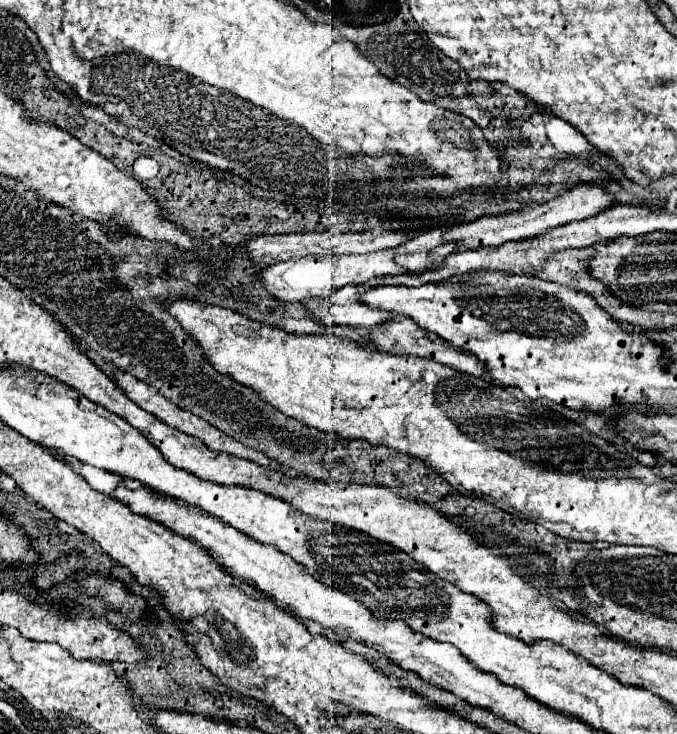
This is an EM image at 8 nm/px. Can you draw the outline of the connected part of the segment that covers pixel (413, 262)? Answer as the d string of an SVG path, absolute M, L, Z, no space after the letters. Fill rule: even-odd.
M446 241L438 245L436 251L432 251L432 255L412 253L412 255L400 255L400 259L396 261L406 269L406 273L420 275L424 271L430 271L432 267L440 267L440 263L444 263L444 259L454 251L456 251L456 241Z

